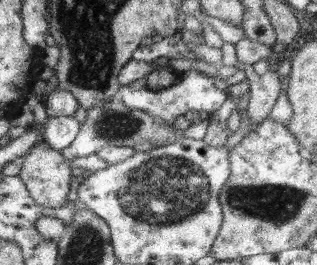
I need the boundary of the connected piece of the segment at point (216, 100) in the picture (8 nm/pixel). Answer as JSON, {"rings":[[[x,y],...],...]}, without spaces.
{"rings":[[[191,69],[180,72],[180,79],[178,83],[174,83],[167,88],[160,88],[160,90],[152,90],[148,86],[138,87],[135,89],[132,84],[124,84],[118,90],[120,100],[126,106],[134,109],[140,109],[155,119],[160,120],[161,123],[173,125],[175,118],[184,116],[187,111],[192,111],[195,114],[203,111],[215,114],[221,105],[226,101],[228,95],[225,90],[220,89],[214,85],[214,78],[208,77],[206,73],[199,71],[199,69]]]}

